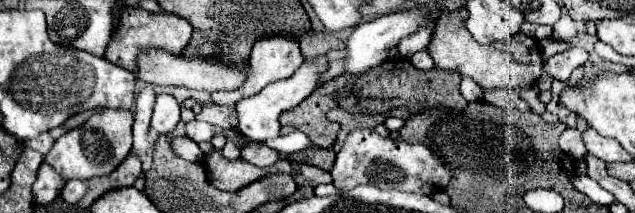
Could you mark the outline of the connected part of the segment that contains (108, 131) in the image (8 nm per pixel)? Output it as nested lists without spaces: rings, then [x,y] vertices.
[[[104,109],[102,113],[92,115],[84,125],[68,131],[62,135],[50,153],[44,157],[44,161],[60,173],[64,181],[80,179],[88,181],[94,177],[110,175],[126,155],[130,155],[132,149],[132,117],[134,113],[130,109]]]

